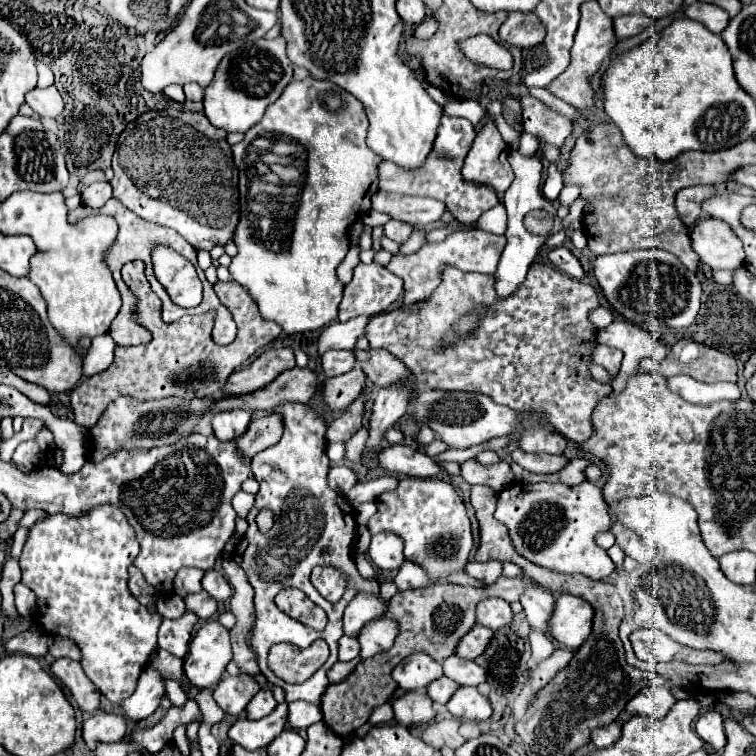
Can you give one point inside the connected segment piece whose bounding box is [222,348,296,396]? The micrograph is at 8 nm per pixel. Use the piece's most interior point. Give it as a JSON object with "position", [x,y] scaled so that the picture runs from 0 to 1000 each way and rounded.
{"position":[356,481]}

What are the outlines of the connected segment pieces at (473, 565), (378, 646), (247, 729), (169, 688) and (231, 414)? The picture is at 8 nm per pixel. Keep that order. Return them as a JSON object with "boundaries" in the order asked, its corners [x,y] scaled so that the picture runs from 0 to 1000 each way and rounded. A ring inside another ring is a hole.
{"boundaries":[[[[657,741],[646,743],[623,742],[616,747],[616,759],[646,775],[646,772],[653,772],[656,765],[664,759],[664,746]]],[[[508,813],[492,817],[489,823],[481,825],[474,849],[476,849],[476,870],[492,870],[495,865],[503,865],[508,860],[516,860],[524,841],[526,841],[526,825],[517,819],[511,819]]],[[[373,929],[352,950],[344,950],[344,952],[315,950],[307,958],[302,974],[304,974],[307,981],[317,984],[325,992],[349,989],[376,966],[378,947],[381,947],[381,937],[378,937],[378,929]]],[[[217,899],[217,907],[220,907],[220,918],[222,918],[222,923],[228,926],[228,931],[235,934],[235,937],[243,934],[243,929],[246,929],[249,923],[246,923],[241,907],[238,907],[233,899]]],[[[299,542],[280,550],[280,566],[288,582],[312,582],[323,574],[333,556],[331,542]]]]}

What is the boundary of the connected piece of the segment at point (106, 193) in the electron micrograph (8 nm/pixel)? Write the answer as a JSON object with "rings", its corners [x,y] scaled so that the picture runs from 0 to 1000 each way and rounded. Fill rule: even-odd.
{"rings":[[[124,241],[108,251],[108,267],[119,275],[135,275],[148,259],[146,241]]]}

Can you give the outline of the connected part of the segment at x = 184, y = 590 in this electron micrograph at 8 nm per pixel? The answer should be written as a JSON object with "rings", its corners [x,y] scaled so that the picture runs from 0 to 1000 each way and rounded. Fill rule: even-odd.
{"rings":[[[265,751],[235,754],[235,759],[230,765],[230,783],[241,791],[246,791],[254,783],[265,783],[267,780],[267,772],[265,772],[267,762],[270,762],[270,757]]]}

